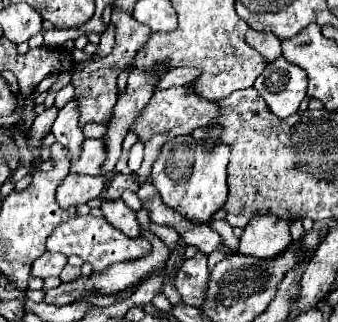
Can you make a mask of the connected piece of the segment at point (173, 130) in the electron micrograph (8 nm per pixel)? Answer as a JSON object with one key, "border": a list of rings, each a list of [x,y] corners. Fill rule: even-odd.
{"border":[[[169,88],[169,90],[155,92],[153,98],[149,100],[149,104],[145,106],[145,110],[141,112],[141,116],[131,126],[131,130],[139,136],[141,144],[145,146],[145,158],[143,158],[141,168],[137,170],[137,178],[145,180],[151,174],[151,166],[153,166],[161,146],[169,138],[179,136],[179,134],[191,134],[195,128],[201,128],[201,126],[211,126],[219,118],[219,112],[221,112],[221,108],[217,102],[209,102],[195,94],[189,94],[187,88]]]}

